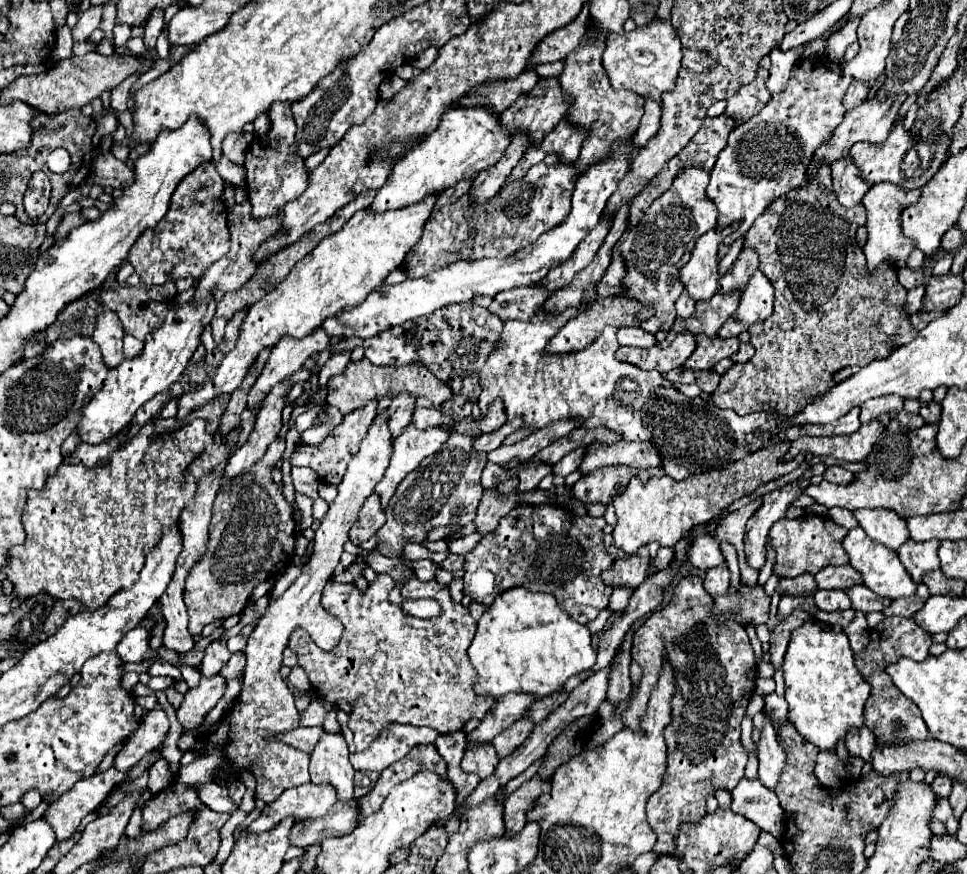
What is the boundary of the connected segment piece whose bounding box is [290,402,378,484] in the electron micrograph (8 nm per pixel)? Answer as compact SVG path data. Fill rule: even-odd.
M368 402L366 406L362 406L362 408L354 410L354 412L350 412L348 416L344 416L344 422L338 426L336 432L328 434L324 444L312 446L312 448L310 446L296 446L296 450L290 456L290 464L292 466L308 466L320 476L322 482L338 484L342 480L342 476L344 476L344 470L346 470L350 458L358 452L360 442L366 436L368 426L372 424L372 418L376 416L376 406L378 406L378 402Z

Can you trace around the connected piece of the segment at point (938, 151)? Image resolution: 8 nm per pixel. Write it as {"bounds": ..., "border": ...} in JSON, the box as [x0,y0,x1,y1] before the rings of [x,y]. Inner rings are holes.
{"bounds":[850,118,950,190],"border":[[[930,118],[930,136],[926,140],[916,142],[910,132],[904,130],[902,120],[898,124],[894,124],[890,136],[886,142],[882,144],[870,144],[870,142],[856,142],[850,148],[850,154],[856,162],[856,166],[860,168],[862,176],[870,182],[896,182],[898,186],[904,186],[904,190],[912,190],[912,188],[922,188],[936,172],[938,168],[946,162],[948,158],[948,148],[950,148],[950,136],[940,128],[940,122],[936,122],[934,118]]]}

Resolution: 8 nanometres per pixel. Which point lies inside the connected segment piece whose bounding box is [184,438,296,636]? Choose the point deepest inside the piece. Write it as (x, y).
(251, 537)

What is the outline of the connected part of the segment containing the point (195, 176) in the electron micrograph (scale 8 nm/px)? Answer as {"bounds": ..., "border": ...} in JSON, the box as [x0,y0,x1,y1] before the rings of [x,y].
{"bounds":[128,166,230,286],"border":[[[200,166],[178,184],[172,194],[168,214],[158,222],[156,230],[142,234],[140,242],[136,242],[128,254],[128,262],[134,266],[144,286],[162,286],[188,276],[200,278],[212,262],[228,254],[230,232],[222,192],[224,180],[220,178],[216,166],[212,166],[212,176]]]}

